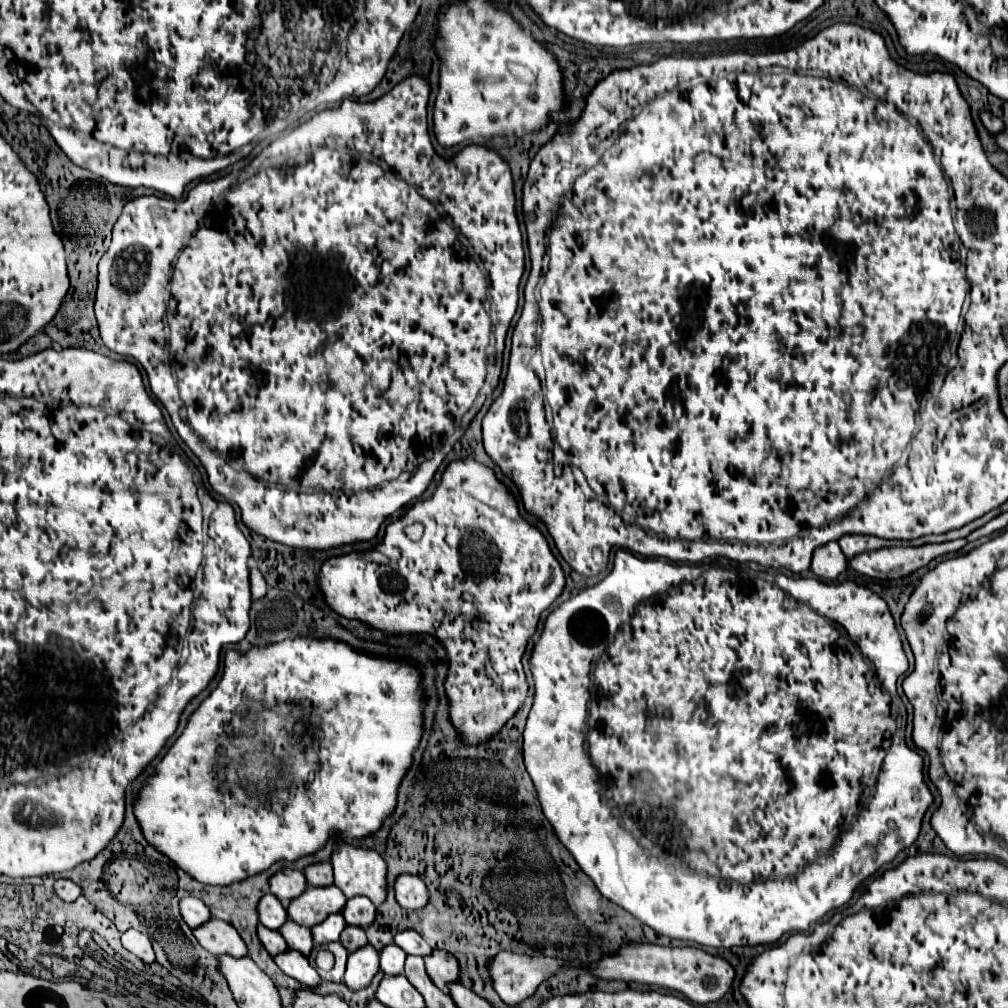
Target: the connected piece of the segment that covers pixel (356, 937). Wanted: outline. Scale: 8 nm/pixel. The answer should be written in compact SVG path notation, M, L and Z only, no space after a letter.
M346 926L344 932L340 934L340 942L342 942L342 946L348 952L354 952L356 948L364 946L368 940L366 940L366 934L364 934L362 928L358 928L358 926Z

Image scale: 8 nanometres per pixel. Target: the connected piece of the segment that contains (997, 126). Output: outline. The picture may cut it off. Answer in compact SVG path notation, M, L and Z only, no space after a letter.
M982 110L982 112L980 112L980 120L982 120L984 128L986 128L990 134L996 134L996 132L1000 132L1000 130L1004 128L1004 122L1002 122L1000 118L992 116L992 114L990 114L990 112L986 112L986 110Z

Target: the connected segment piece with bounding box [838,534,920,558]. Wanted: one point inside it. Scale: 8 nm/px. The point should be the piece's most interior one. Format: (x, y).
(851, 544)

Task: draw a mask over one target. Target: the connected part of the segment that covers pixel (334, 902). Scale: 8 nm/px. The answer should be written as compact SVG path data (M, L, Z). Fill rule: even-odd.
M334 884L308 886L298 898L292 898L286 912L290 920L294 920L296 924L312 928L314 924L324 920L324 916L332 912L340 912L344 904L346 904L346 896L342 896L342 892Z

